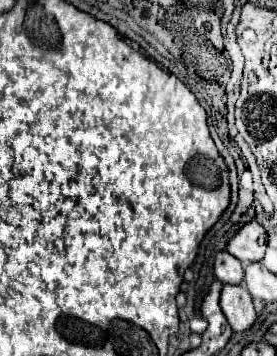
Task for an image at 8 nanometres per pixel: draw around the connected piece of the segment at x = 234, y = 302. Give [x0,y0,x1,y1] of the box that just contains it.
[221,284,257,332]

